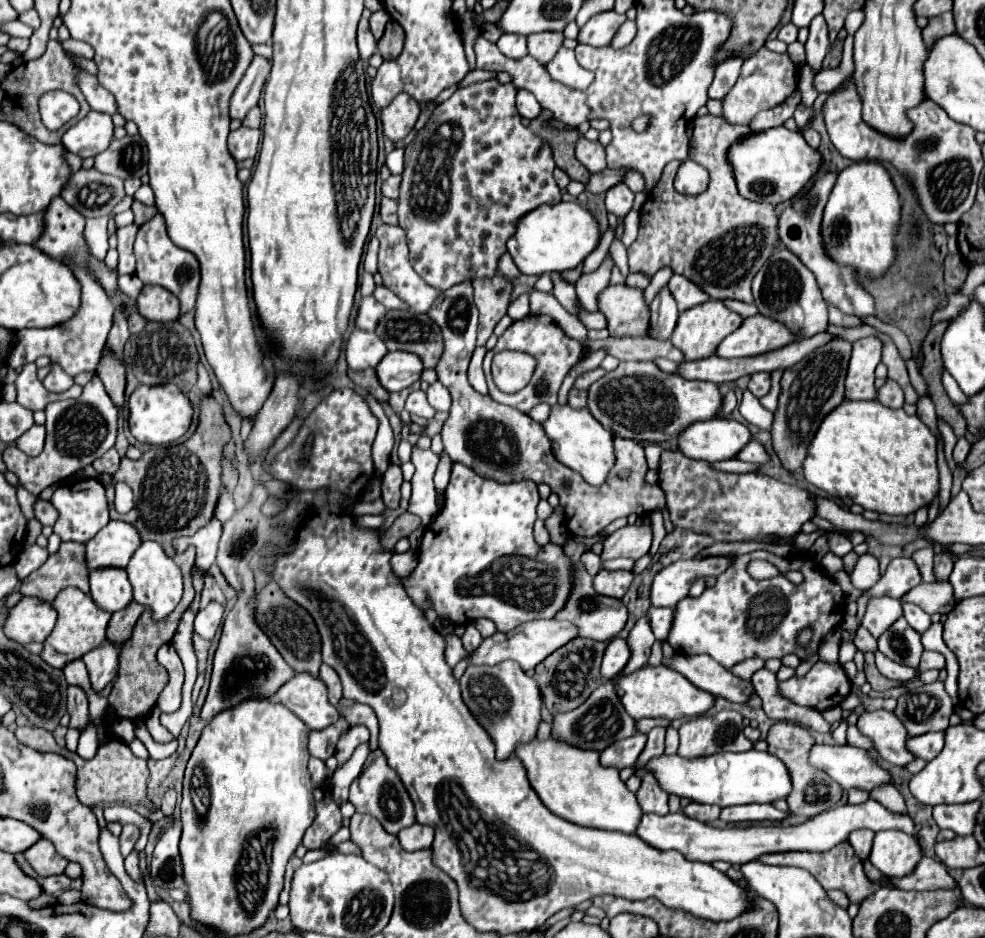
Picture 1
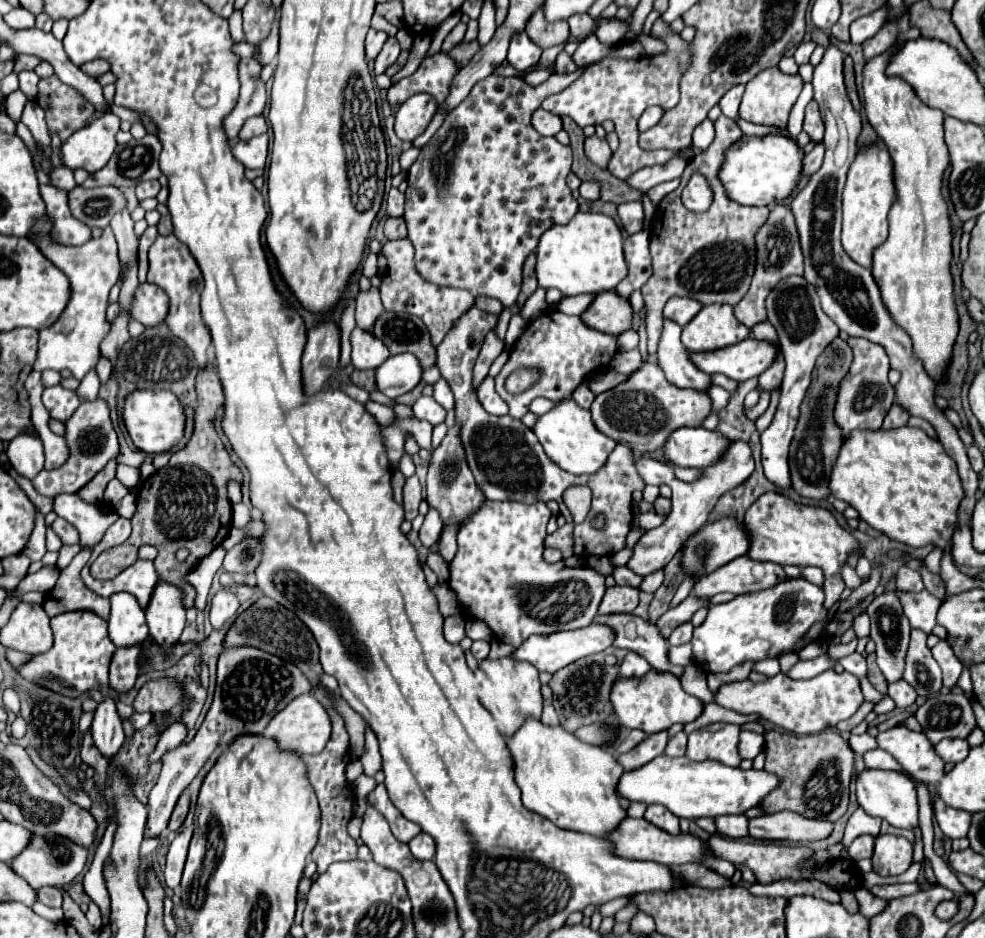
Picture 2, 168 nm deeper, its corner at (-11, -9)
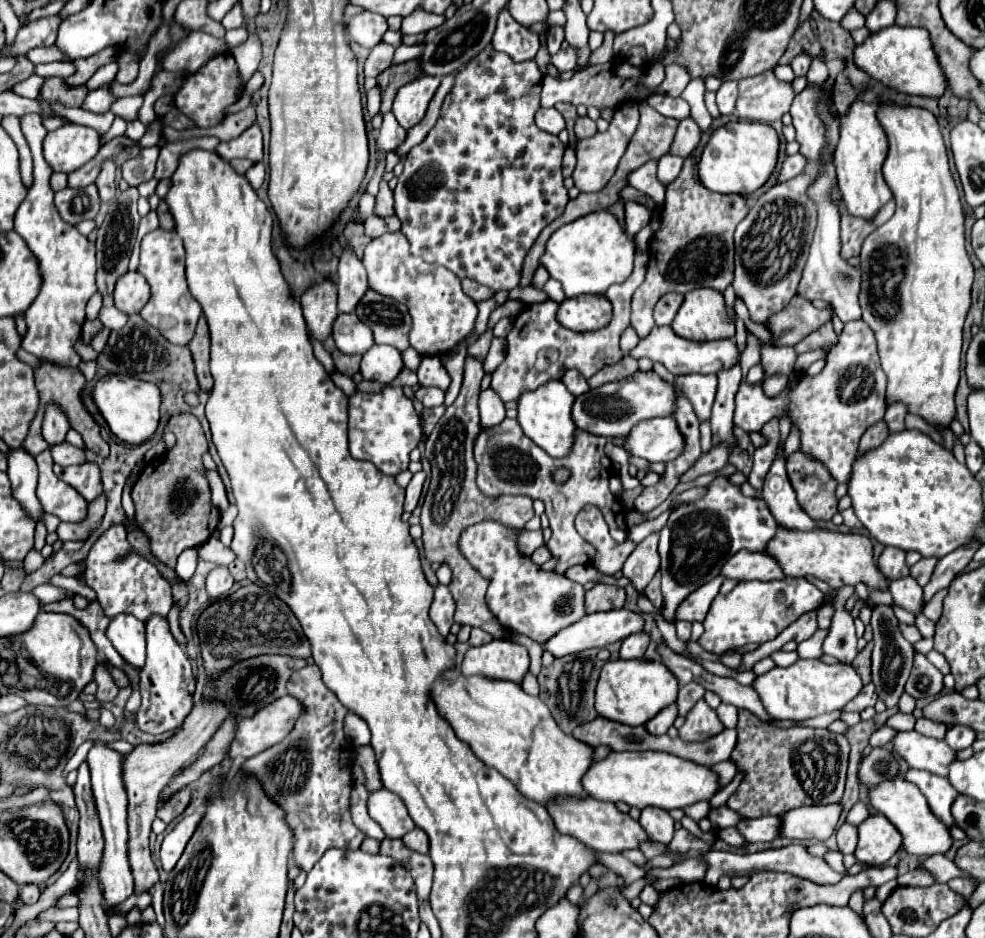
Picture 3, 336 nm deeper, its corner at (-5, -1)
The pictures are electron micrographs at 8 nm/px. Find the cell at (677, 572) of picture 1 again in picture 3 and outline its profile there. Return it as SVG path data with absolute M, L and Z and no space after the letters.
M739 551L735 553L721 569L721 575L725 579L735 581L773 581L785 577L783 569L769 557L767 553L751 553L751 551Z

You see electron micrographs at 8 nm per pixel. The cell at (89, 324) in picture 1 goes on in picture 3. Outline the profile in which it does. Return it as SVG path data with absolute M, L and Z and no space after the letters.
M27 113L21 117L23 135L33 153L33 177L35 183L29 189L25 201L19 205L15 213L15 231L25 239L33 255L39 259L43 285L37 301L25 311L27 333L23 337L23 349L27 353L37 355L41 361L61 365L61 367L79 367L81 357L75 351L75 343L79 341L81 327L85 323L85 305L91 295L97 291L95 273L97 273L97 257L95 257L95 237L89 241L81 235L73 225L65 223L57 213L53 203L55 191L51 189L53 167L43 157L43 139L47 129L37 113Z

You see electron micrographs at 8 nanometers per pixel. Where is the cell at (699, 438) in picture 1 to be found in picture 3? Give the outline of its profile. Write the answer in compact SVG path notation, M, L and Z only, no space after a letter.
M661 417L653 421L643 421L633 429L625 441L625 449L631 455L643 457L651 463L673 461L685 449L685 435L677 429L673 417Z

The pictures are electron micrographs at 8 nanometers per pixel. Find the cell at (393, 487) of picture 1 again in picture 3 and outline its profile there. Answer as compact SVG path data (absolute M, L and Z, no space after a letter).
M419 471L413 475L413 479L409 481L407 489L405 489L405 511L411 513L417 503L419 503L419 497L421 497L421 489L423 489L423 481L425 481L425 473Z

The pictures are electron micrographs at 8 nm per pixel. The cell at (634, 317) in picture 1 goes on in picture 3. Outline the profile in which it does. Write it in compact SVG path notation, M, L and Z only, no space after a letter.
M605 295L565 299L559 305L557 321L571 331L597 331L611 321L611 301Z

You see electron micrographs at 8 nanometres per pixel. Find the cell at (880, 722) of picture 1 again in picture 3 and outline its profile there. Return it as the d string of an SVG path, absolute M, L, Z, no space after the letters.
M899 731L891 743L911 769L923 769L933 775L947 777L947 767L955 759L955 751L945 741L929 739L917 731Z

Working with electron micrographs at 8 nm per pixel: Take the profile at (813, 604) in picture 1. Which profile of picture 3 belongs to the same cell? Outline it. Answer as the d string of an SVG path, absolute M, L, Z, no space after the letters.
M785 577L779 581L747 581L737 583L727 595L717 595L703 621L703 635L699 645L715 655L745 645L761 645L775 639L787 625L791 625L803 613L823 603L823 593L803 577Z

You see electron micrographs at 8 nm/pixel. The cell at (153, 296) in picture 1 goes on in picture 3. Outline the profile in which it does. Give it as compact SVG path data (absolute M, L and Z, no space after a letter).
M137 271L125 273L125 277L117 279L115 285L115 307L127 315L139 313L151 297L149 283Z

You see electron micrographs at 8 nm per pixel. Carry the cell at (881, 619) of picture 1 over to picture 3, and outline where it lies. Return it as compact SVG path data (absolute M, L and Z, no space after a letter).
M875 605L871 615L871 629L873 629L873 683L877 687L879 699L887 703L887 707L895 707L903 687L907 683L911 665L913 665L913 645L903 637L899 621L893 613L893 605Z

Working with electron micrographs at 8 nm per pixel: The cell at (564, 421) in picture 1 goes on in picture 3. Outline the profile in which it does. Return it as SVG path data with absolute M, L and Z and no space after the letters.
M549 381L545 385L541 385L539 389L523 393L519 397L517 421L521 423L525 435L531 437L553 459L563 459L573 451L575 431L577 431L577 427L571 419L573 401L575 401L575 397L565 389L565 385L561 381Z

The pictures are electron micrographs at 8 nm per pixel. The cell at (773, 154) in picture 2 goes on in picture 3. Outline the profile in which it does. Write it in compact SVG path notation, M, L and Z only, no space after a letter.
M753 121L727 123L711 135L709 143L701 153L699 179L707 189L717 193L751 195L767 183L767 179L777 167L777 159L779 159L779 135L771 125Z

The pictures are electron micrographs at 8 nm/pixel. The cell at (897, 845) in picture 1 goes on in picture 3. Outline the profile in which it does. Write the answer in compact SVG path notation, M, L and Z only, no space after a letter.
M881 813L867 817L859 825L859 843L855 849L857 861L867 865L885 865L901 847L901 833Z

